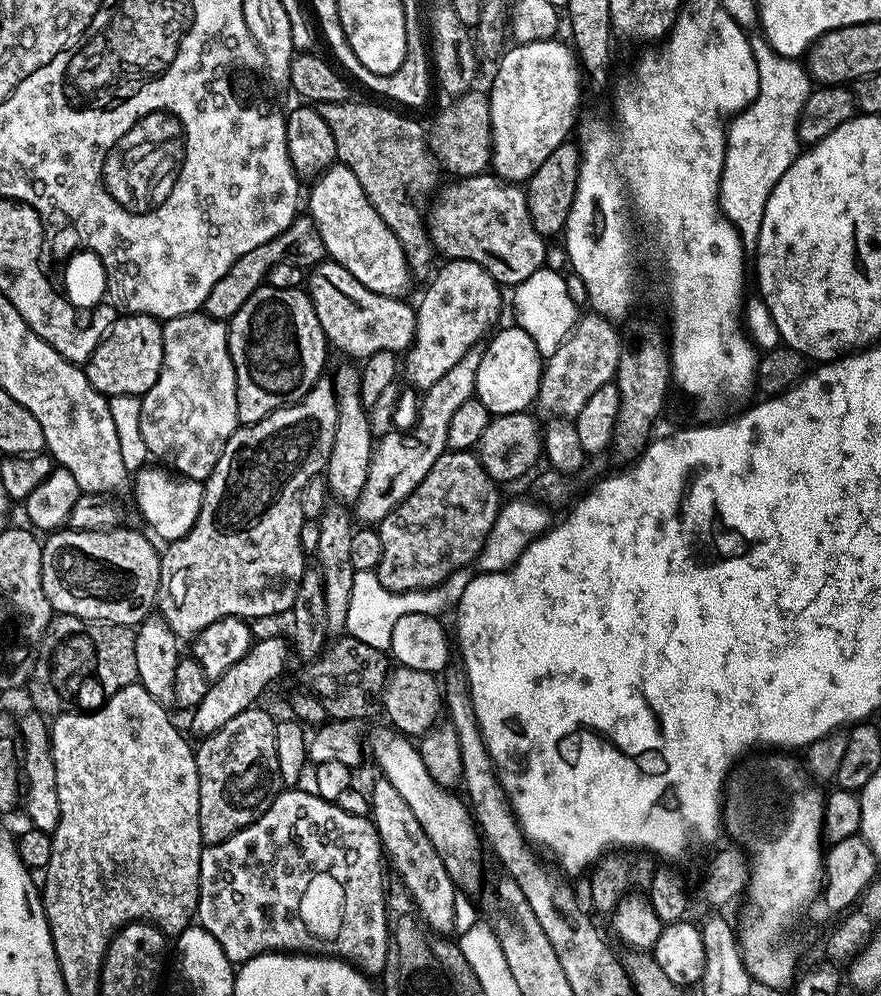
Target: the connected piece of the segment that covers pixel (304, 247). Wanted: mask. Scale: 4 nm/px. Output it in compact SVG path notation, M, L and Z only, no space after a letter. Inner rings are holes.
M297 215L292 224L286 226L286 230L282 230L274 238L270 238L270 242L262 242L262 246L254 246L254 250L242 254L242 258L238 258L238 262L234 262L230 266L230 270L226 270L226 274L222 274L222 278L218 278L218 282L214 282L210 294L206 294L203 311L216 320L227 322L232 319L234 314L238 314L238 310L244 305L246 298L250 298L250 294L254 294L254 290L261 288L267 281L268 271L278 262L289 260L294 266L310 270L315 264L325 259L325 256L322 236L318 234L318 226L312 220L311 215Z

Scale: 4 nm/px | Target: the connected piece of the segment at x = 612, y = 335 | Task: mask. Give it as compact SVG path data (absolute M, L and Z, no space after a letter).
M581 315L572 335L554 350L552 356L547 357L540 373L539 407L557 408L561 417L575 418L586 406L590 394L604 384L613 383L620 357L622 339L615 332L613 321L599 315Z

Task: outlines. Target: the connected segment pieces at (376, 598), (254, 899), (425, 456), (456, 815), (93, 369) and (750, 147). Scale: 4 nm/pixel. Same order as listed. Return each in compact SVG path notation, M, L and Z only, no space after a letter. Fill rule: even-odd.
M375 571L357 572L354 574L353 590L350 593L349 614L346 617L347 635L358 642L366 642L366 646L374 646L381 650L391 649L394 622L402 614L411 612L435 613L436 607L444 600L440 590L417 590L414 592L392 592L376 577Z
M284 790L279 796L274 798L274 802L269 806L265 812L256 820L254 824L248 824L242 831L235 832L229 840L223 840L221 844L209 844L201 851L200 854L200 901L196 907L196 916L198 917L199 927L210 930L210 934L214 934L214 938L218 938L218 942L222 946L224 953L229 960L233 962L243 962L252 959L253 956L261 955L265 952L273 950L300 950L296 948L309 948L312 952L325 952L328 956L345 956L348 960L353 960L357 969L363 970L365 973L373 974L379 973L384 966L384 954L386 951L386 913L384 910L384 897L386 895L386 875L384 876L384 864L380 861L382 858L382 845L380 843L380 836L376 833L376 826L372 823L367 815L355 816L352 812L347 812L344 808L339 808L339 803L324 800L321 796L317 796L315 791L308 790L308 792L296 792L300 790Z
M480 353L463 355L442 378L425 391L416 426L408 436L393 430L382 436L373 449L366 485L352 506L355 519L364 526L376 526L405 500L426 478L431 466L448 448L450 419L463 402L473 399L476 391Z
M383 727L372 736L372 756L376 759L377 766L384 771L381 772L383 779L388 780L390 786L402 794L406 806L414 810L414 818L418 818L418 824L422 830L426 830L426 836L430 838L434 850L438 850L438 858L442 858L457 889L474 887L482 872L478 852L482 840L469 805L452 793L455 791L434 782L430 770L426 770L426 762L422 762L419 747L409 737L391 727Z
M124 314L112 323L107 336L83 365L90 386L103 396L139 396L154 386L164 357L164 330L155 316Z
M767 46L754 52L756 95L748 106L727 121L728 141L724 144L724 169L718 172L718 200L725 217L733 221L758 222L772 187L798 155L796 117L810 91L810 77L795 59L779 56Z

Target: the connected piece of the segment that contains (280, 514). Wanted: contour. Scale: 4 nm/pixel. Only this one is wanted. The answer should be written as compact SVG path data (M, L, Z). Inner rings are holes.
M328 378L317 380L316 385L304 395L296 404L289 404L282 408L276 408L266 418L262 418L256 424L246 424L237 427L235 434L226 442L218 462L214 466L208 479L203 481L204 497L198 518L189 532L179 537L167 545L168 549L163 549L160 558L160 589L156 591L158 601L158 612L163 619L167 620L172 627L172 633L177 638L194 638L210 622L218 622L227 616L239 616L241 618L253 618L252 616L276 616L279 612L287 613L292 607L295 595L298 592L299 582L306 569L304 563L304 548L301 543L300 530L305 519L300 505L300 491L310 482L310 478L321 475L327 469L330 458L331 446L334 445L335 423L338 420L338 410L336 409L336 394L333 388L333 381Z

